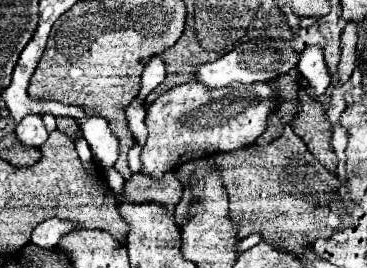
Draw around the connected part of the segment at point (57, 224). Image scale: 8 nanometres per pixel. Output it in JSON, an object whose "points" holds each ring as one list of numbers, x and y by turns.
{"points":[[45,220,43,224,35,226,35,232,31,236,31,244,39,248,53,248,59,242,59,236,65,236,73,230,71,222,63,220]]}

